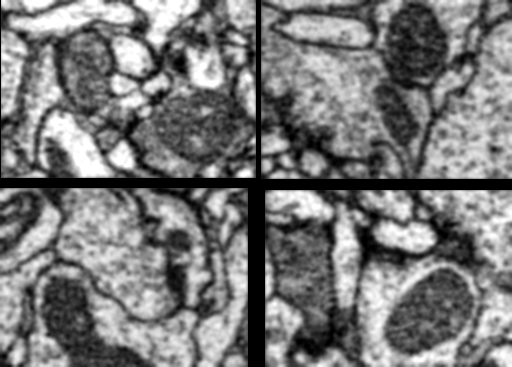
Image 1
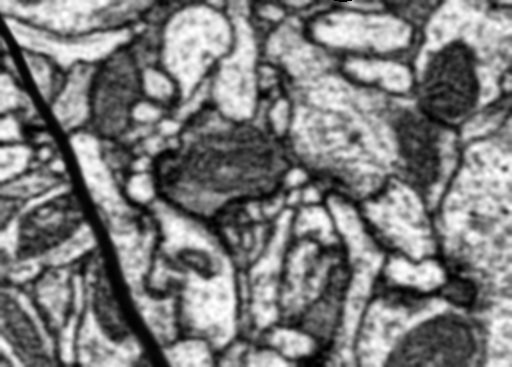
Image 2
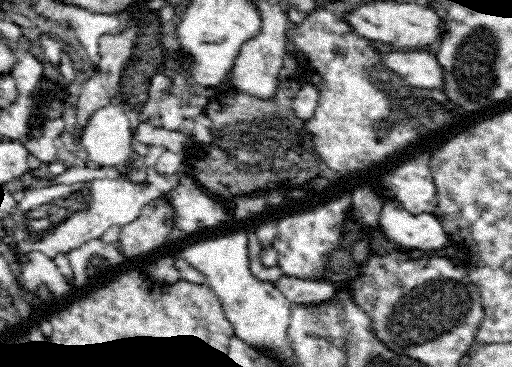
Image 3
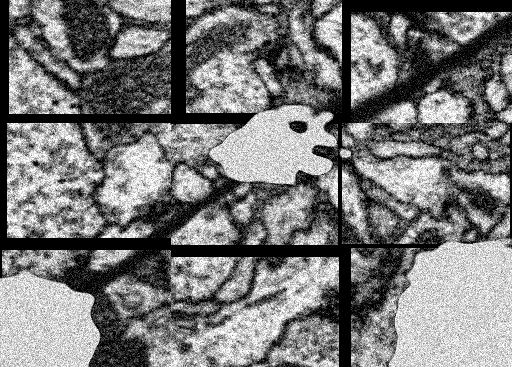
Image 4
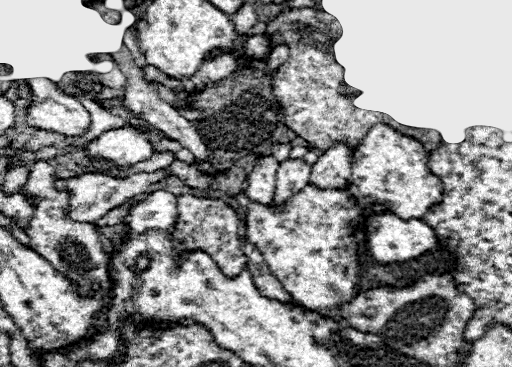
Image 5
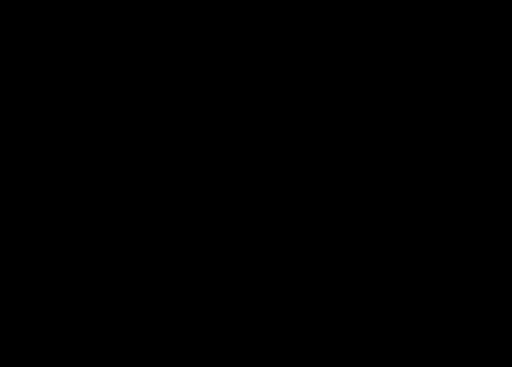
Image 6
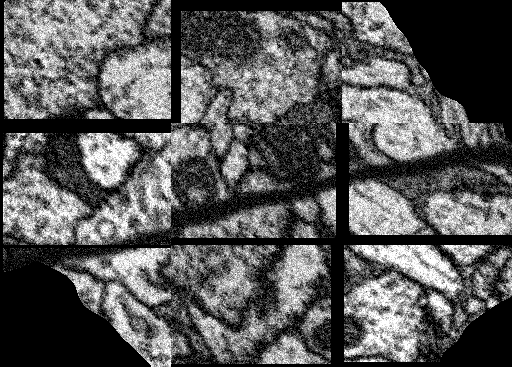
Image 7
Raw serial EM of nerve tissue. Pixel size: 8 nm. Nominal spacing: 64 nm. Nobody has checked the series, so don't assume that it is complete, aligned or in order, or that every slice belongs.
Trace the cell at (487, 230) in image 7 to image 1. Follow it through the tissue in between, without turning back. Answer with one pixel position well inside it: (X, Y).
(105, 233)

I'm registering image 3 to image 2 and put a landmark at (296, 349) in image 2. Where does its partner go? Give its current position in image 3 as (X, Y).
(299, 296)

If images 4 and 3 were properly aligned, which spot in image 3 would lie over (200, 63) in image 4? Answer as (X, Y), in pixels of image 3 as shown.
(374, 90)

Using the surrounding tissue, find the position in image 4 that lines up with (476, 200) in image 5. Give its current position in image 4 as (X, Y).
(51, 207)

